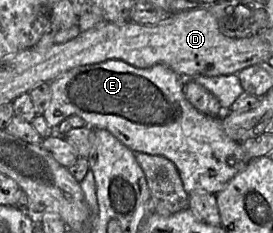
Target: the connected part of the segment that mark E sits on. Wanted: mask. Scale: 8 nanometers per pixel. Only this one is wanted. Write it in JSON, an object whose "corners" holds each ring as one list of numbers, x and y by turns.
{"corners":[[110,59,71,69,50,84,51,100,42,116,51,127,57,128,69,116,77,115,85,120,86,126,108,130,135,153,163,156,176,166,188,194,207,192,216,196,252,160,242,143,226,135,221,117,207,116,191,105,183,92,183,78,163,64,138,68,122,60]]}

